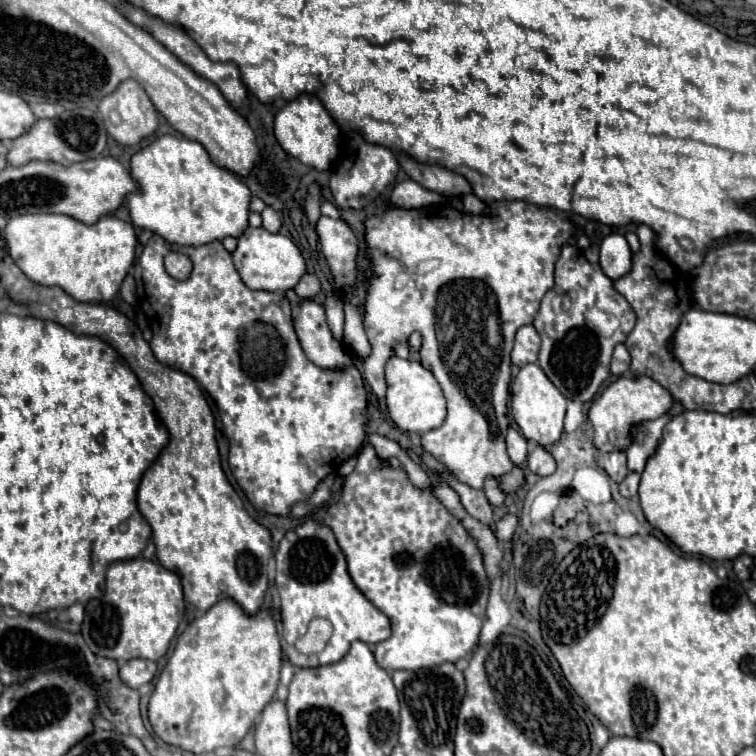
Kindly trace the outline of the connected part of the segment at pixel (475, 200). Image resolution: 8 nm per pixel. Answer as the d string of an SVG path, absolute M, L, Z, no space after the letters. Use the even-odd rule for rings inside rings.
M464 194L464 196L460 196L460 200L464 204L464 210L470 212L470 214L482 214L482 212L488 210L486 204L478 196L474 196L474 194Z

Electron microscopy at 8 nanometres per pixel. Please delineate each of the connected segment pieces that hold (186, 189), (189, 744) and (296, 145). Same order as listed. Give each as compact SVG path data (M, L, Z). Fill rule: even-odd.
M164 134L130 158L130 176L138 184L138 190L126 196L132 224L138 228L152 230L154 234L162 236L168 244L202 246L208 244L210 240L222 240L226 236L238 238L248 228L248 214L250 214L248 186L226 168L214 164L200 142Z
M220 600L218 604L214 604L208 612L200 614L200 618L196 618L180 636L176 642L176 648L172 652L172 656L168 658L166 666L160 672L160 678L154 686L154 692L150 696L148 702L148 720L152 724L152 730L156 732L156 736L160 740L164 740L170 746L182 748L186 752L192 754L206 754L206 752L214 752L216 748L236 748L238 742L248 734L248 730L252 728L254 720L260 716L260 712L264 710L264 706L274 698L276 694L276 686L278 686L278 678L280 678L280 666L282 666L282 646L280 646L280 634L276 630L276 622L272 618L270 610L260 610L258 616L246 616L242 612L242 608L238 608L238 604L234 604L232 600Z
M300 94L294 100L290 100L274 118L274 134L280 142L280 146L296 156L302 164L314 166L316 170L328 170L334 156L338 154L338 140L340 140L340 130L332 116L326 112L318 96L314 94Z

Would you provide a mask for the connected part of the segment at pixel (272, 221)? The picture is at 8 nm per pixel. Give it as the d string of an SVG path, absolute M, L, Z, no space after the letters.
M266 206L266 208L262 210L262 226L264 226L268 232L278 232L278 230L280 230L280 218L278 218L278 214L276 214L270 206Z

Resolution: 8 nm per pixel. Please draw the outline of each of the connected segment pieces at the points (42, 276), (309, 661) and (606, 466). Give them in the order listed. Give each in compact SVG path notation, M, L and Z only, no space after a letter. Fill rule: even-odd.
M24 214L14 216L8 220L8 224L2 228L2 234L6 238L8 256L16 262L16 266L36 284L42 286L58 286L68 296L72 296L78 302L108 302L116 296L120 290L120 284L124 276L128 274L130 266L134 264L134 252L136 252L136 232L134 226L118 220L116 216L100 216L96 224L78 224L76 220L70 220L70 216L58 216L58 214Z
M306 520L300 526L286 532L280 540L276 558L276 588L280 594L280 610L282 610L282 640L284 652L288 660L298 668L316 668L324 664L338 662L350 648L354 640L362 640L366 644L378 644L390 636L388 618L358 592L354 582L350 580L346 558L338 548L334 534L324 524L314 520ZM322 616L328 618L334 626L332 638L326 648L318 654L300 654L294 648L294 642L306 634L306 626L312 618Z
M602 452L598 458L598 466L608 472L614 482L622 482L628 474L626 468L626 452Z

